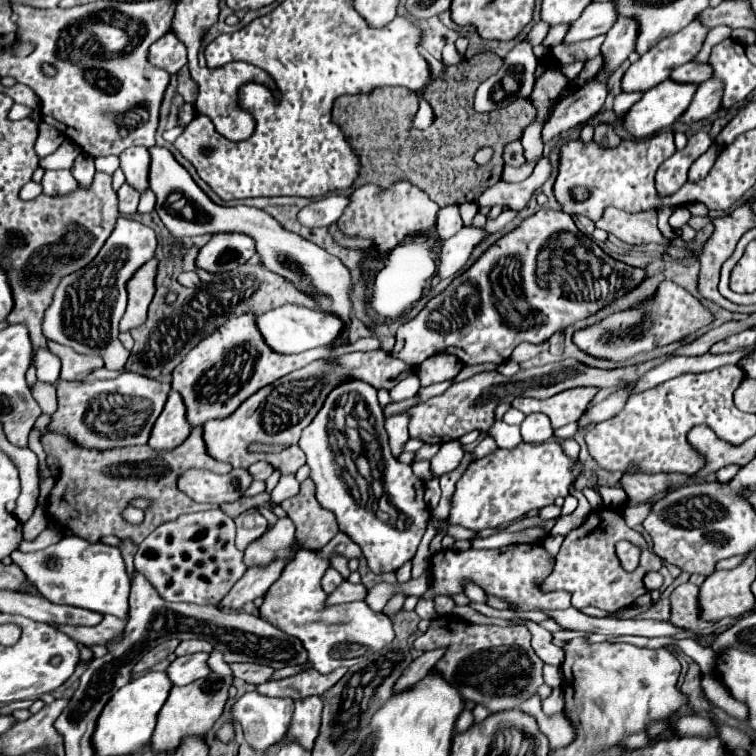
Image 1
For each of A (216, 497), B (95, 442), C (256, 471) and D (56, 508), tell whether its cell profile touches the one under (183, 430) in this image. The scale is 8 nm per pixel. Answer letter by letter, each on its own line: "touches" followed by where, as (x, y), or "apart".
A: apart
B: touches (158, 416)
C: apart
D: touches (171, 448)

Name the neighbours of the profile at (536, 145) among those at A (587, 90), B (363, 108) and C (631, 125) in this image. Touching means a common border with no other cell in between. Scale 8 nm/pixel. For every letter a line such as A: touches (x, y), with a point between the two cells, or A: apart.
A: touches (541, 132)
B: touches (527, 126)
C: apart

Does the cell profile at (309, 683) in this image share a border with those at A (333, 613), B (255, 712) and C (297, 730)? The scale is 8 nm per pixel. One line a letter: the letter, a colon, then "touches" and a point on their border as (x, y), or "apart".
A: touches (321, 672)
B: touches (273, 696)
C: touches (306, 697)

